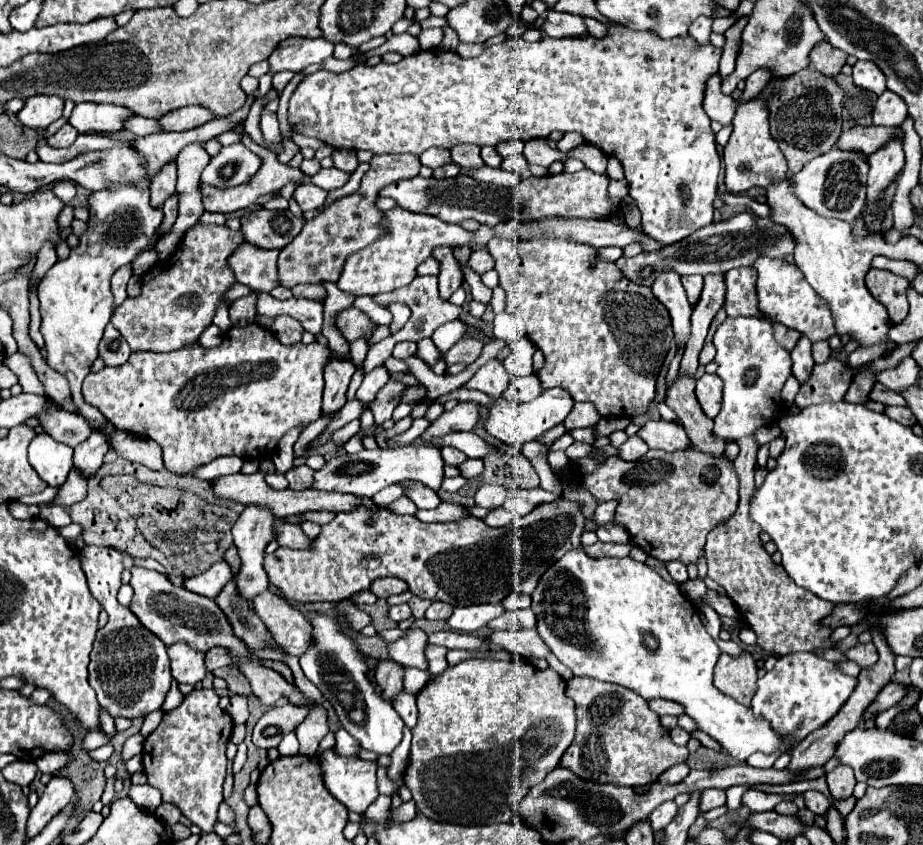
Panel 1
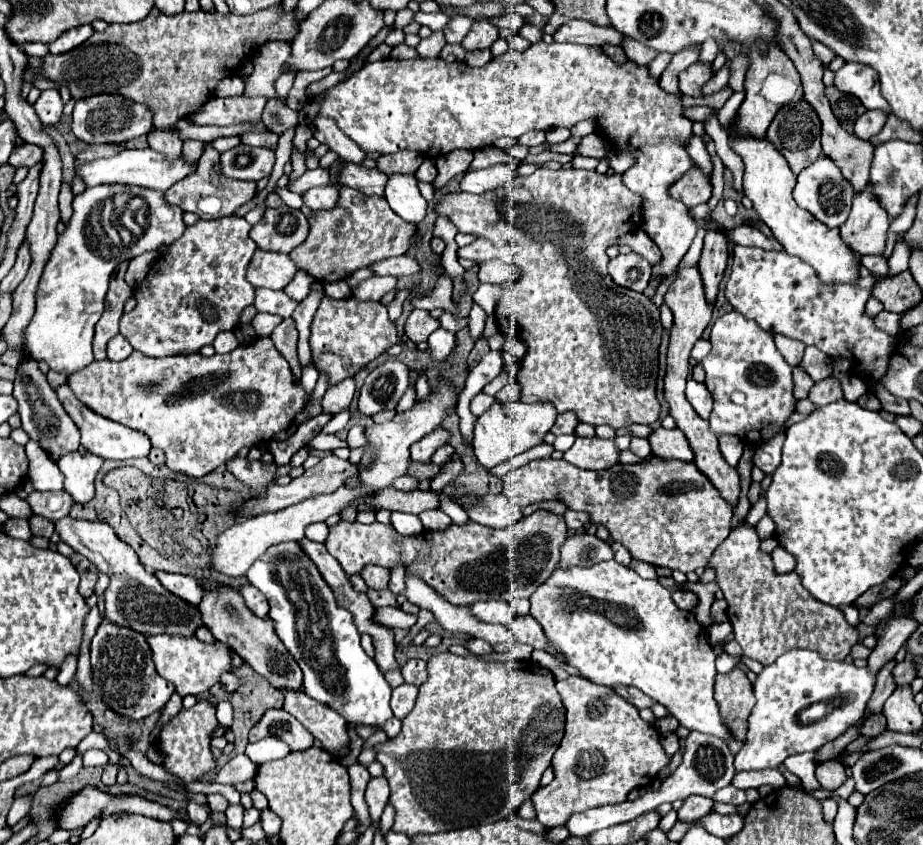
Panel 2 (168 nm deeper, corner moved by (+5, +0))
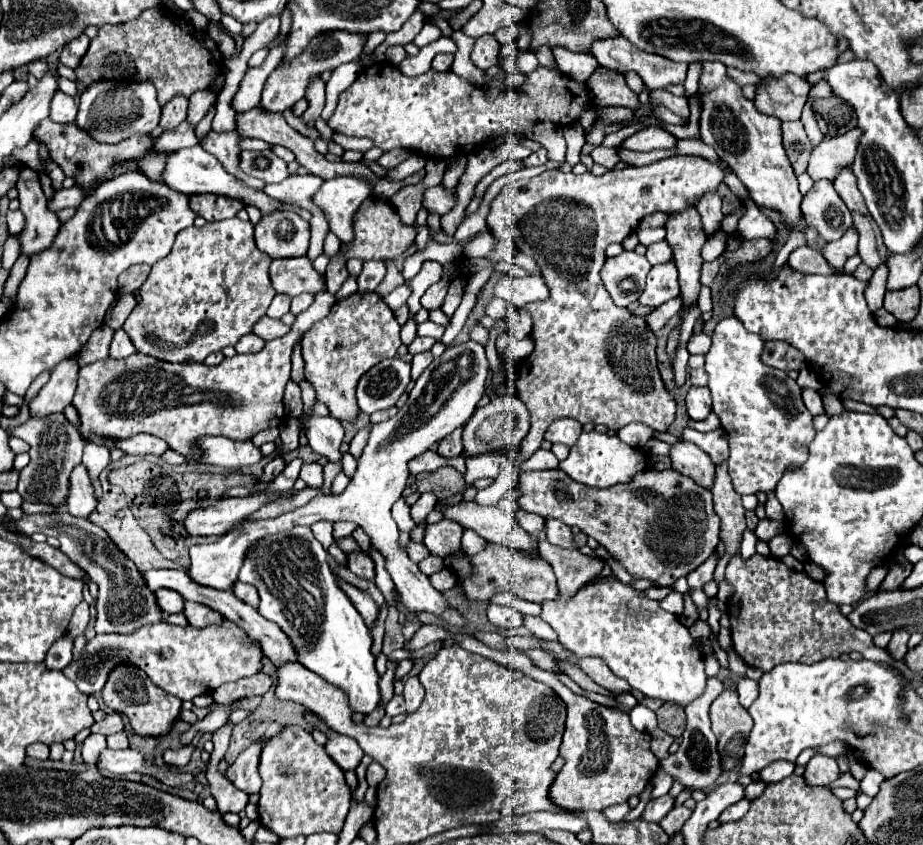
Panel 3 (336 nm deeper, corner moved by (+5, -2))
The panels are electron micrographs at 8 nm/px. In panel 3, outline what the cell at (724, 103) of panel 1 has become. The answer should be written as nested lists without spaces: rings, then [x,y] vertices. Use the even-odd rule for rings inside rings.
[[[616,37],[616,39],[602,39],[602,41],[596,41],[594,47],[590,49],[592,55],[598,59],[598,63],[606,69],[612,69],[612,71],[618,71],[622,75],[626,75],[628,71],[634,71],[642,77],[644,85],[652,91],[652,89],[662,89],[670,83],[684,83],[686,79],[686,71],[688,71],[688,65],[686,63],[676,63],[676,61],[670,61],[662,55],[650,55],[646,51],[638,51],[638,47],[634,47],[630,41],[626,41],[624,37]]]

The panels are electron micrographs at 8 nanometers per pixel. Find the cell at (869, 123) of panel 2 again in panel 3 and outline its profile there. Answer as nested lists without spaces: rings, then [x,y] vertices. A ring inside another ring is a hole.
[[[852,129],[838,137],[824,137],[822,143],[812,147],[808,161],[808,175],[814,181],[834,181],[842,169],[848,169],[854,161],[860,129]]]

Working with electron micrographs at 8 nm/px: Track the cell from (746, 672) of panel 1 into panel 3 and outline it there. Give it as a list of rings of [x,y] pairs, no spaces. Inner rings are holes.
[[[724,681],[724,693],[710,705],[712,731],[718,737],[718,753],[722,771],[732,771],[744,755],[744,745],[752,729],[748,711],[738,703],[736,683]]]

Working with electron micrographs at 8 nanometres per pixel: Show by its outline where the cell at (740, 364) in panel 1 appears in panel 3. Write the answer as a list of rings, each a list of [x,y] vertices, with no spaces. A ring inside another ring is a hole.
[[[738,317],[722,319],[712,333],[712,347],[706,353],[706,373],[710,375],[710,391],[714,399],[714,413],[720,417],[722,429],[730,441],[730,457],[728,457],[728,475],[732,479],[734,491],[740,495],[756,495],[758,491],[774,491],[776,483],[782,479],[786,469],[800,467],[808,459],[806,447],[812,443],[816,429],[812,423],[810,411],[802,401],[802,389],[794,379],[786,375],[786,371],[768,367],[760,361],[764,349],[764,339],[744,329]]]

